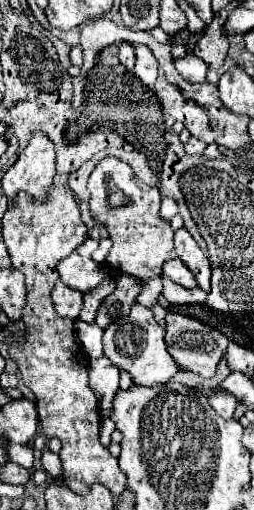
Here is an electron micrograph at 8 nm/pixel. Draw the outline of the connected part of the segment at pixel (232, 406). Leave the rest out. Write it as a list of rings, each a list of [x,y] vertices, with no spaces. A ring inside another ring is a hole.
[[[218,392],[214,398],[210,398],[210,404],[218,416],[222,416],[224,420],[232,420],[232,414],[238,406],[238,400],[234,396],[228,396],[226,392]]]

